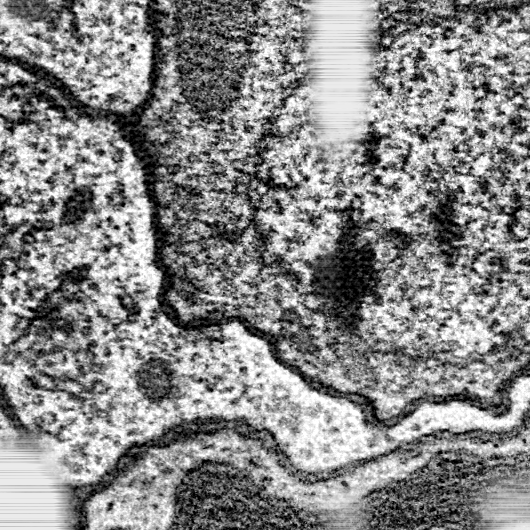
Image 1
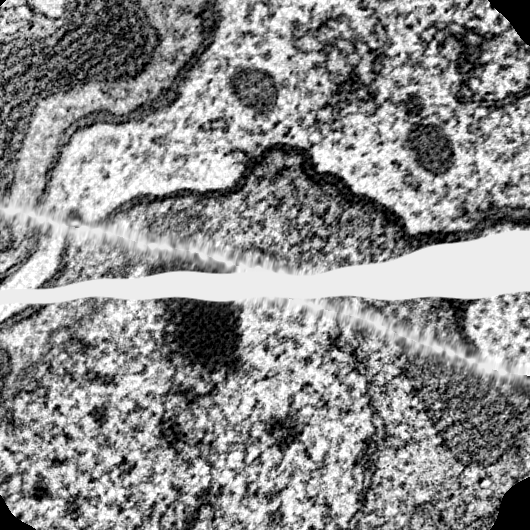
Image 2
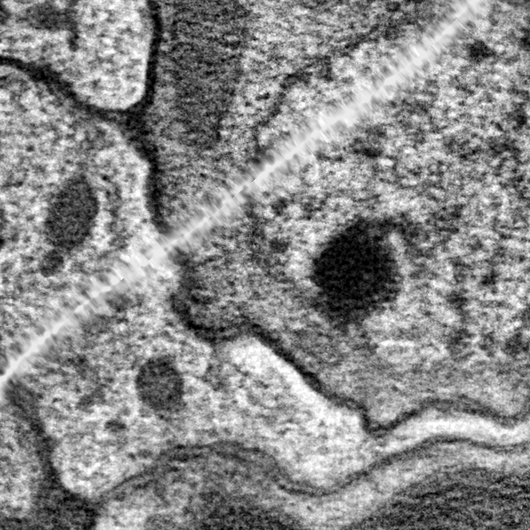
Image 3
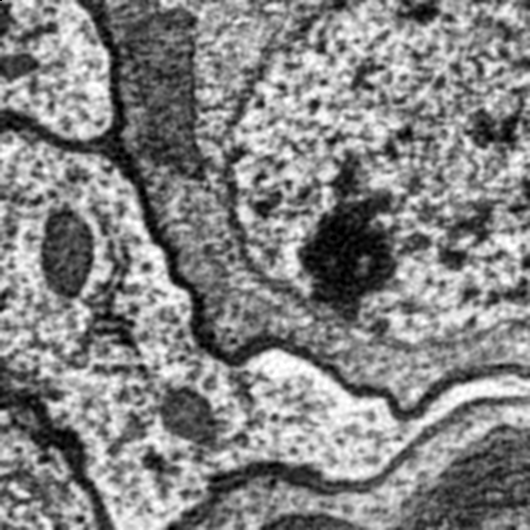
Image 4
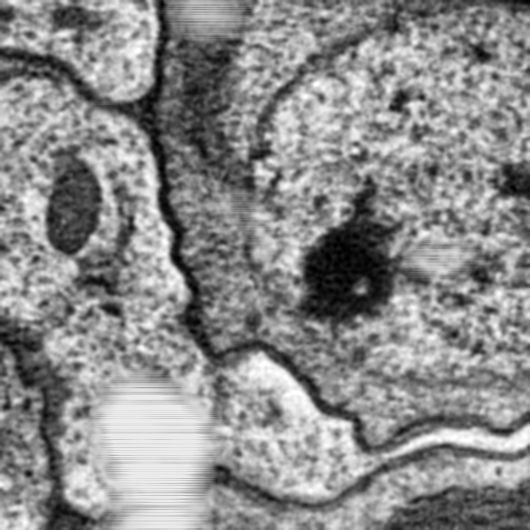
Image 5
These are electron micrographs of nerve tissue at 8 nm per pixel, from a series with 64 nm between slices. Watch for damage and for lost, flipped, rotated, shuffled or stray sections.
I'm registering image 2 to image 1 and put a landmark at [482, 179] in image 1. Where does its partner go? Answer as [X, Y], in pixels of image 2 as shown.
[176, 495]

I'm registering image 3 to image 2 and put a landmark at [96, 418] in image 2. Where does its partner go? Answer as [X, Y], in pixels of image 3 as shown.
[493, 283]

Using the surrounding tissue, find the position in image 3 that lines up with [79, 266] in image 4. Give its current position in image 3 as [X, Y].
[79, 229]

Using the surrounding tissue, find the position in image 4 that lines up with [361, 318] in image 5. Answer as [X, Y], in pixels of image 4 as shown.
[370, 296]

